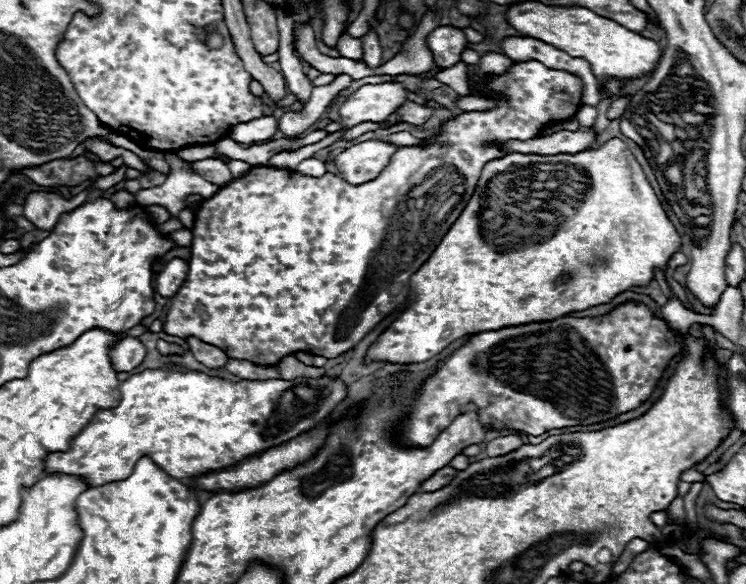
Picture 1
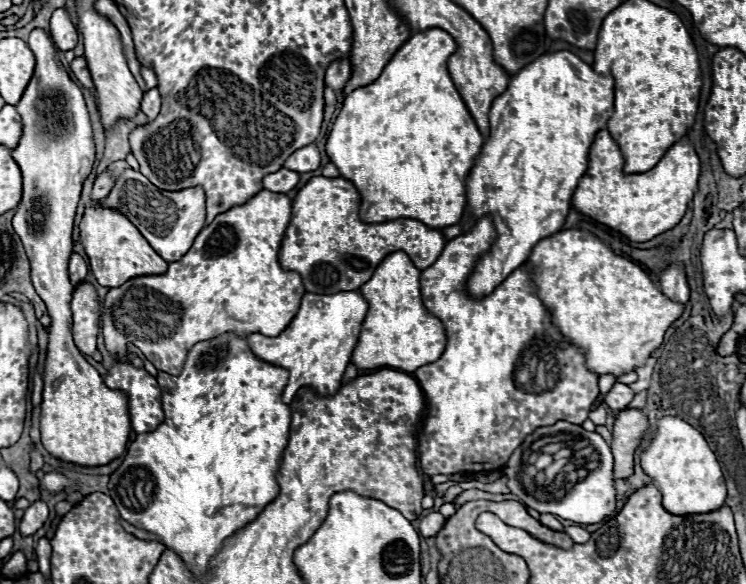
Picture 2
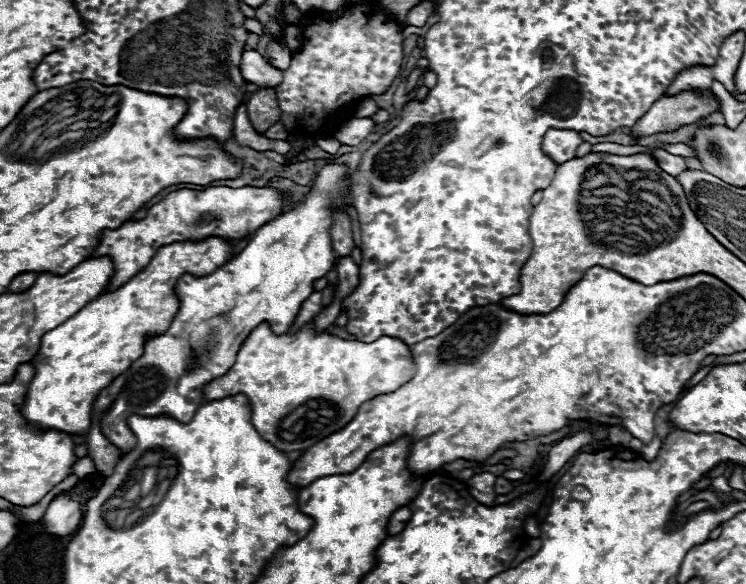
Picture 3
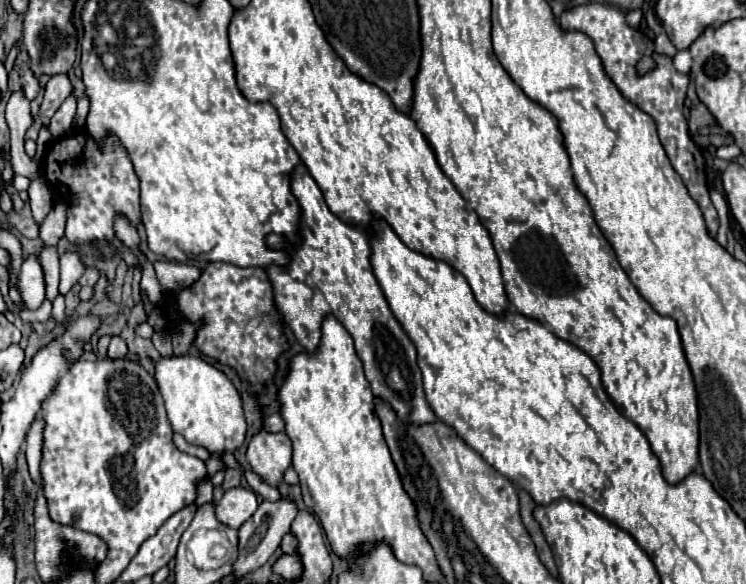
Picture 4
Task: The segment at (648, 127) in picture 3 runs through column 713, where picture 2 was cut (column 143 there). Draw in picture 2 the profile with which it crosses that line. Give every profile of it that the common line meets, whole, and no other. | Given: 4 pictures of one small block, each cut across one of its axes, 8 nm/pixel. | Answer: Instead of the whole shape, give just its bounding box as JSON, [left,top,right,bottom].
[142,88,160,122]

